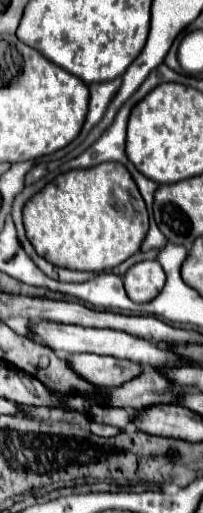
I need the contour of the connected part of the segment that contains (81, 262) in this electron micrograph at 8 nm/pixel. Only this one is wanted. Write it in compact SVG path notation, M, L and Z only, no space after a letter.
M101 163L89 169L73 169L51 181L25 205L23 223L35 251L49 263L75 271L105 271L121 265L141 249L141 241L149 231L149 213L127 167Z

